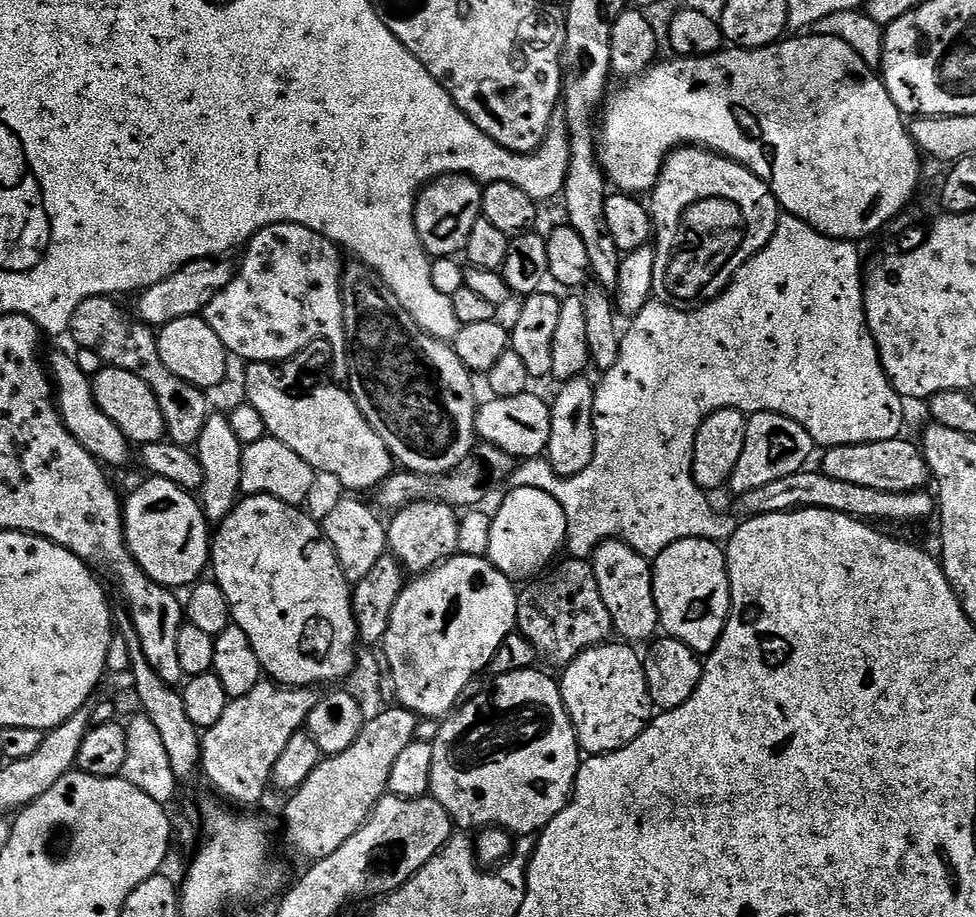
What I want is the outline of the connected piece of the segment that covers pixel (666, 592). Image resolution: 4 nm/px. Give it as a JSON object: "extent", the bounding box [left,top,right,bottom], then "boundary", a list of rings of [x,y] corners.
{"extent":[652,538,732,654],"boundary":[[[686,538],[674,542],[652,564],[652,593],[658,610],[660,628],[671,639],[681,640],[698,654],[716,649],[732,609],[728,581],[728,557],[714,540]]]}

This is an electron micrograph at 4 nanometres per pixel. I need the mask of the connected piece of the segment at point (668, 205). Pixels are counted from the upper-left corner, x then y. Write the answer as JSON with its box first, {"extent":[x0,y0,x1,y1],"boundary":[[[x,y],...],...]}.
{"extent":[650,146,782,310],"boundary":[[[685,146],[668,153],[650,193],[654,229],[654,286],[652,294],[671,308],[695,310],[723,294],[736,271],[772,240],[782,209],[774,194],[748,168],[707,148]]]}

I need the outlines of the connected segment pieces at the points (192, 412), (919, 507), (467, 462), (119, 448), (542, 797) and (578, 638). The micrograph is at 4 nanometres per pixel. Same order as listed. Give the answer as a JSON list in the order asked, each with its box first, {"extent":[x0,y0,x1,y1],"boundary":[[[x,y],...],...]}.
[{"extent":[70,296,210,448],"boundary":[[[110,296],[86,298],[78,310],[74,310],[70,336],[77,340],[75,343],[79,347],[94,350],[105,366],[130,370],[130,374],[142,378],[142,382],[154,390],[154,398],[158,398],[158,410],[162,410],[167,439],[181,444],[183,448],[192,448],[198,442],[198,434],[202,434],[202,426],[206,426],[206,418],[210,415],[205,389],[182,382],[178,374],[170,374],[166,362],[162,362],[162,354],[158,354],[157,333],[139,318],[128,317],[116,302]]]},{"extent":[735,470,938,524],"boundary":[[[805,470],[786,474],[786,478],[778,478],[778,482],[770,482],[770,486],[760,486],[758,490],[739,493],[735,497],[735,515],[740,518],[751,518],[753,516],[765,516],[766,514],[778,514],[779,512],[794,512],[798,508],[821,508],[838,514],[853,516],[856,520],[865,522],[880,522],[876,520],[909,520],[916,524],[919,520],[928,520],[937,515],[938,500],[931,491],[921,490],[918,492],[907,492],[906,494],[890,494],[887,490],[870,490],[866,486],[857,486],[855,482],[842,482],[838,478],[830,478],[823,470]]]},{"extent":[374,442,517,514],"boundary":[[[480,442],[452,472],[423,476],[407,470],[393,471],[392,475],[387,476],[375,489],[374,495],[377,500],[375,503],[381,509],[384,507],[388,514],[395,514],[408,504],[419,500],[442,502],[457,510],[475,509],[477,506],[483,505],[482,502],[487,498],[488,492],[494,491],[499,484],[507,485],[511,481],[516,465],[517,461],[506,451],[499,449],[496,445]]]},{"extent":[46,352,130,469],"boundary":[[[52,352],[48,360],[46,359],[46,368],[54,377],[54,399],[56,411],[60,413],[61,424],[66,426],[66,430],[70,430],[78,446],[85,448],[94,459],[100,461],[101,465],[109,469],[122,467],[128,460],[130,441],[96,405],[91,379],[86,374],[82,374],[82,370],[78,370],[75,355],[68,353],[67,356],[64,352]]]},{"extent":[431,667,582,834],"boundary":[[[535,667],[526,670],[511,672],[505,676],[497,676],[488,684],[476,698],[465,705],[457,707],[441,723],[440,732],[435,740],[431,742],[434,750],[434,766],[432,767],[432,787],[431,795],[435,796],[436,801],[451,814],[453,821],[460,824],[461,829],[483,830],[490,827],[503,828],[509,834],[539,834],[543,832],[545,826],[567,806],[572,799],[572,790],[576,787],[576,775],[582,763],[582,753],[580,743],[576,741],[576,731],[572,729],[572,719],[568,717],[568,711],[564,709],[564,700],[560,696],[560,685],[555,679],[551,680],[544,672],[536,672]]]},{"extent":[516,558,614,670],"boundary":[[[568,558],[565,561],[565,564],[557,563],[539,578],[525,583],[516,598],[516,628],[521,636],[527,638],[530,646],[534,646],[537,657],[553,664],[557,670],[567,668],[568,664],[574,662],[574,658],[578,658],[578,654],[582,654],[587,648],[597,648],[605,643],[614,632],[610,610],[606,610],[606,602],[602,602],[598,578],[594,578],[591,563],[584,558]]]}]

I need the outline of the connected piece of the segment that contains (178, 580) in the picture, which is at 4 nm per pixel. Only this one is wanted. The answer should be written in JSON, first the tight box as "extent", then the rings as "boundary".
{"extent":[123,478,210,590],"boundary":[[[155,478],[145,481],[141,488],[133,490],[129,500],[123,501],[124,540],[150,579],[173,590],[187,589],[197,583],[209,567],[210,525],[193,493],[182,491],[174,482]]]}

